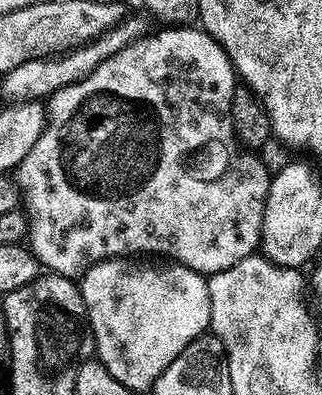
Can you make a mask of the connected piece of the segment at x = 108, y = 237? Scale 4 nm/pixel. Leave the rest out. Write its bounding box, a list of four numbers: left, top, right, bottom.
[16,28,271,276]

